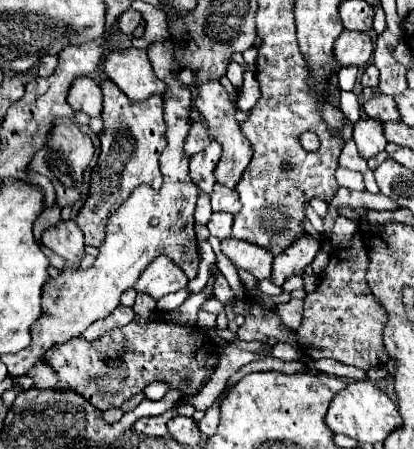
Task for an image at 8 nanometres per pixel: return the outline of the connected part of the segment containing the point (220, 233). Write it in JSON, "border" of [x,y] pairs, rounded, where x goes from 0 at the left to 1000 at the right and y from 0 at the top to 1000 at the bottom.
{"border":[[[517,472],[507,494],[498,499],[507,521],[522,526],[527,535],[546,535],[556,530],[556,512],[560,512],[560,481],[551,472]]]}

